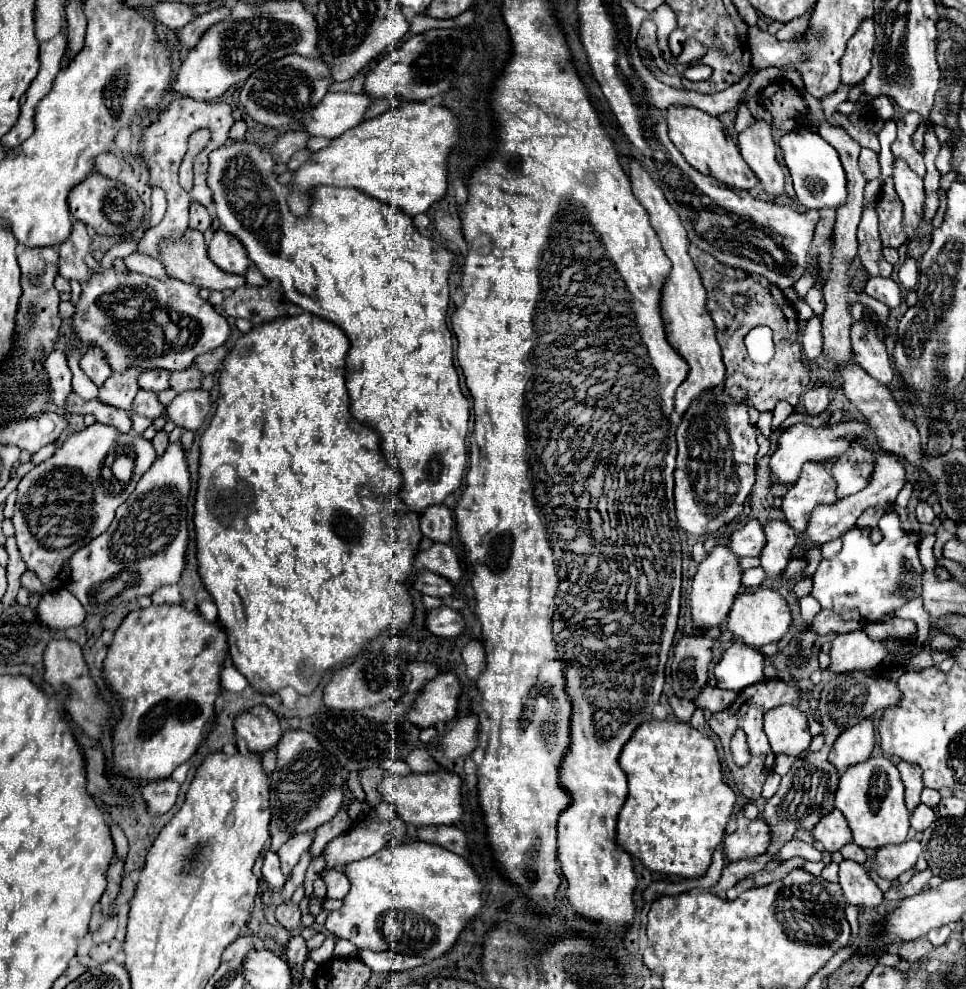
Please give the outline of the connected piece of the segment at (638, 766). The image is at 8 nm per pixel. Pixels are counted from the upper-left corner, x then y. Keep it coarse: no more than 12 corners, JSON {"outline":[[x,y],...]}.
{"outline":[[641,723],[619,765],[617,843],[701,877],[735,791],[713,739]]}

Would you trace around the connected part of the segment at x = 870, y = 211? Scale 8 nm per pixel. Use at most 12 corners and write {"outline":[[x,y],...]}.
{"outline":[[875,201],[863,209],[857,229],[859,259],[869,275],[891,277],[881,255]]}

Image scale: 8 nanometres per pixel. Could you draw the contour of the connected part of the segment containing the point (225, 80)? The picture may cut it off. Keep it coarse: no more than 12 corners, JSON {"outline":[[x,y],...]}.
{"outline":[[237,1],[185,57],[177,93],[213,101],[269,61],[317,53],[301,1]]}

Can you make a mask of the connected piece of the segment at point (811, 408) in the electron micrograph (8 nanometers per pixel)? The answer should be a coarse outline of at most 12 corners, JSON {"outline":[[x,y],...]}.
{"outline":[[831,381],[803,395],[807,415],[819,415],[829,405]]}

